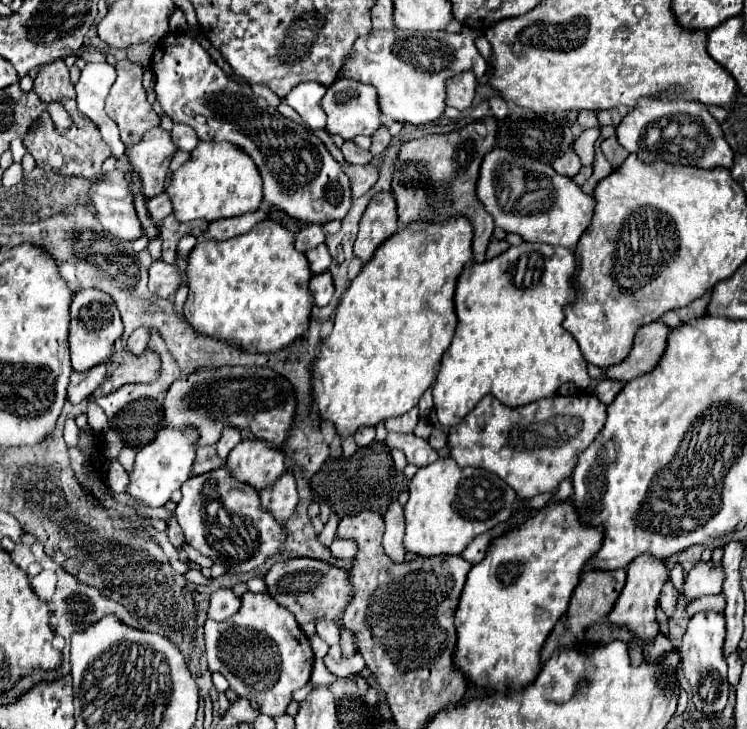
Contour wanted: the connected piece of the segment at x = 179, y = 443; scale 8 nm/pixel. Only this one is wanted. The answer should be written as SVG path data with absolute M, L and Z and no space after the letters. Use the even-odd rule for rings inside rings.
M166 427L152 443L136 453L134 469L130 471L130 481L126 487L126 493L134 499L134 503L142 507L162 507L170 501L170 495L180 489L184 481L190 479L192 459L196 457L196 439L196 429L176 431L174 427Z

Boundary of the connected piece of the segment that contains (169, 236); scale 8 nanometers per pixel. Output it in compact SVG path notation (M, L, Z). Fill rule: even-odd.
M168 215L162 223L160 223L160 239L162 239L162 259L166 263L172 263L174 255L176 255L176 245L184 235L194 235L198 237L200 231L204 231L208 223L200 223L200 219L196 219L196 223L176 223L176 219L172 215Z

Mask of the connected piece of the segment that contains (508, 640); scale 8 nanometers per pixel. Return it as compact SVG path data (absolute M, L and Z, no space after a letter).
M572 499L566 501L548 501L546 507L532 513L522 523L512 525L502 535L490 541L486 557L472 565L462 597L456 609L456 631L458 643L454 653L454 663L466 671L470 683L478 687L488 687L502 691L506 687L522 689L530 685L540 673L540 649L554 629L556 621L568 609L570 597L580 581L580 575L588 561L600 551L604 539L604 529L580 523Z

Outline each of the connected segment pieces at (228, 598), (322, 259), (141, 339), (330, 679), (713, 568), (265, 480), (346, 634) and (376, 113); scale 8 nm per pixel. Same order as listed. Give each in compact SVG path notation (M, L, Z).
M218 589L212 593L208 617L214 621L224 621L240 611L240 597L232 593L232 589Z
M324 245L314 247L312 251L306 251L306 257L308 257L308 263L310 263L310 271L314 275L322 273L330 267L330 255L328 255L328 249Z
M142 327L142 329L136 329L136 331L128 337L126 349L128 349L132 355L142 355L142 353L146 351L146 343L148 343L148 329Z
M316 661L314 663L314 669L312 669L312 679L310 683L312 685L332 685L336 681L336 677L326 669L324 661Z
M698 561L684 583L684 593L692 601L700 595L716 595L722 591L724 583L724 567L714 565L712 561Z
M258 439L242 441L226 457L226 469L236 481L262 491L286 473L286 457L280 449L270 449Z
M340 629L340 633L342 633L342 639L340 639L342 655L352 655L352 653L356 653L356 637L352 637L348 629Z
M338 79L332 87L328 87L326 95L320 101L320 107L326 113L324 131L330 137L340 135L344 141L352 141L356 135L374 135L374 131L380 127L380 107L376 107L376 91L352 79Z

